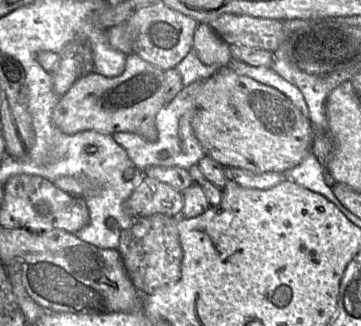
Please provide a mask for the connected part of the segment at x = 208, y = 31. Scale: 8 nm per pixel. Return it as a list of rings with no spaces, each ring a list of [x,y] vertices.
[[[198,23],[192,51],[204,65],[226,67],[231,61],[230,45],[211,29],[208,23]]]

